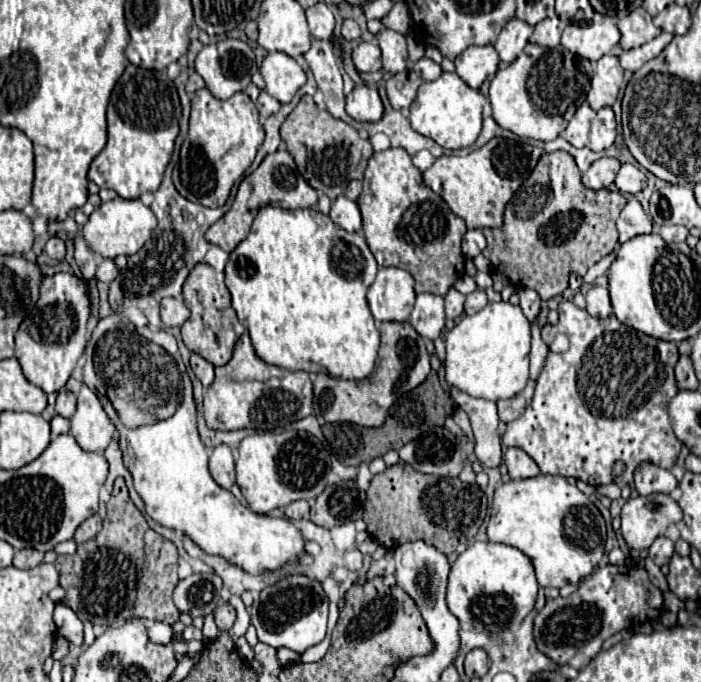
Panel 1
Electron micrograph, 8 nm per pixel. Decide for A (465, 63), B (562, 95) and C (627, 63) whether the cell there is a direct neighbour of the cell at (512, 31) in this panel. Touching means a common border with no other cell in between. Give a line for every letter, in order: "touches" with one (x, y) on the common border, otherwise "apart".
A: touches (497, 54)
B: touches (517, 56)
C: apart

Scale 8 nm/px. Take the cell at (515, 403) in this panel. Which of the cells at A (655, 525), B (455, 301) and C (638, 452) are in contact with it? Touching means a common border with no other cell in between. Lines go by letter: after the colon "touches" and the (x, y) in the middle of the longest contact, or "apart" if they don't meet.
A: apart
B: apart
C: touches (526, 407)

